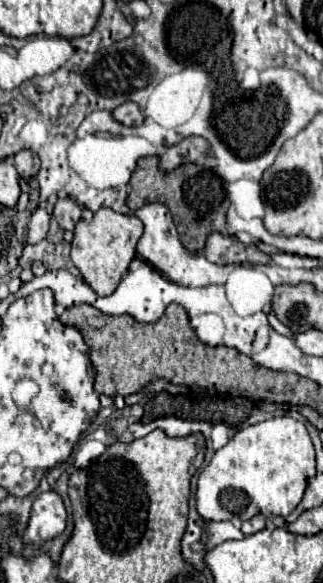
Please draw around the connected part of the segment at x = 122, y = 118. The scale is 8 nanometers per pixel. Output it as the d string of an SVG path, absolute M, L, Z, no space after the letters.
M126 102L118 108L114 108L112 116L114 116L114 120L118 120L124 126L140 126L144 122L144 114L134 102Z

